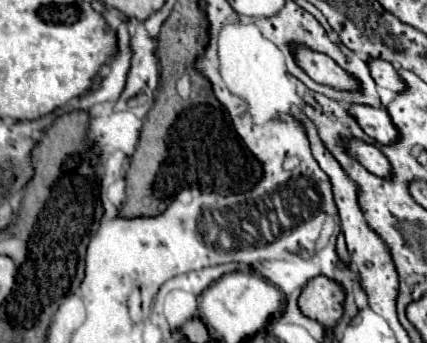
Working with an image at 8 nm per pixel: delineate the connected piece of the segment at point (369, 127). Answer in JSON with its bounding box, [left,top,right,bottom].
[348,104,398,144]

